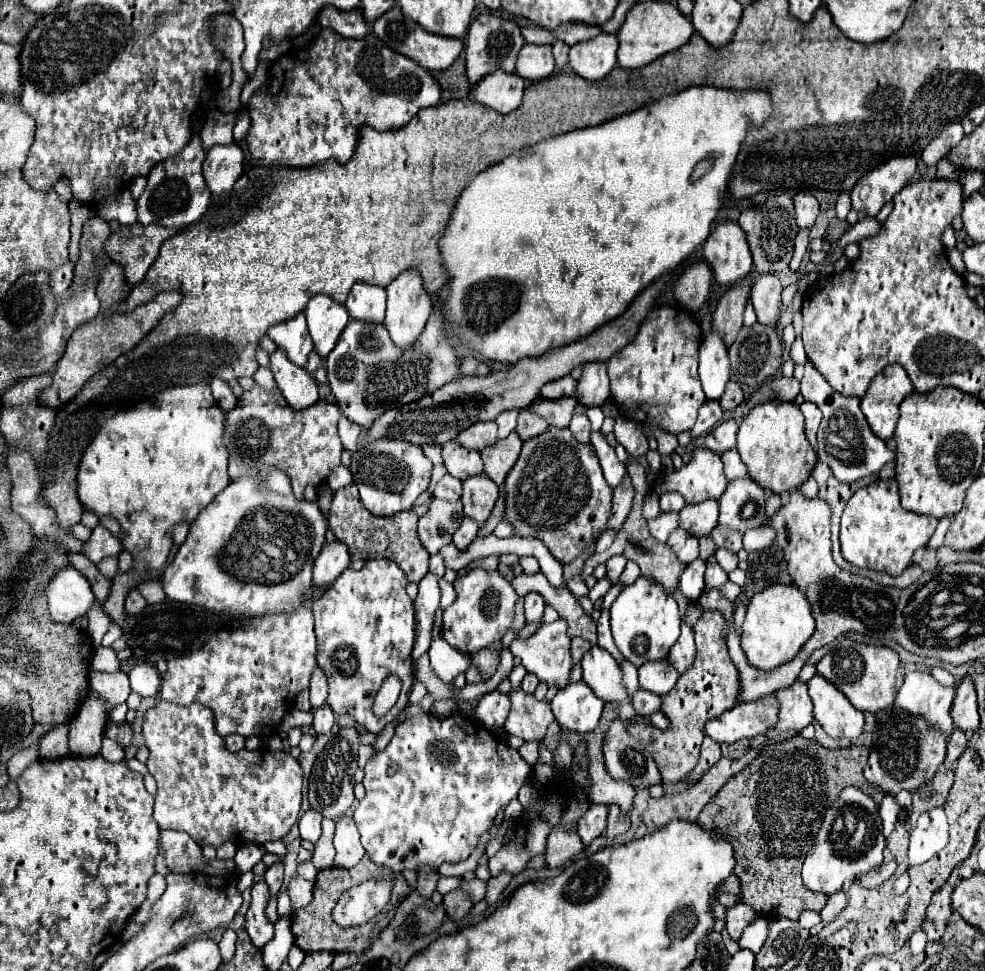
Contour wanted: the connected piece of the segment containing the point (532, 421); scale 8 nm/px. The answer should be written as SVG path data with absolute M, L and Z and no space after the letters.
M527 408L519 412L519 418L517 418L517 434L521 436L521 440L527 440L527 438L533 438L535 434L541 434L545 428L547 428L547 420L541 418L539 414L535 412L529 412Z

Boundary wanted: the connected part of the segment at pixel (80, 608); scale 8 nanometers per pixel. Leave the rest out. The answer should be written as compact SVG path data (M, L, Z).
M73 566L63 568L47 586L47 600L51 618L71 624L73 618L87 614L95 604L91 584Z

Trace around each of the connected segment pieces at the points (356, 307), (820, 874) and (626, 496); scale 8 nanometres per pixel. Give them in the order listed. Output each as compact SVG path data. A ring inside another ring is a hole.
M357 282L349 292L345 308L351 314L351 318L355 318L355 320L373 322L373 324L383 322L385 288L375 286L375 284Z
M847 786L841 790L839 798L827 808L823 822L815 834L813 846L807 850L803 860L803 882L813 892L833 894L845 886L845 880L855 880L863 872L883 862L885 838L883 838L883 822L879 816L879 808L869 794L855 786Z
M629 476L623 478L623 482L613 490L613 516L611 516L611 522L609 526L611 528L619 528L625 518L629 516L629 510L631 510L631 502L633 502L633 484L629 480Z

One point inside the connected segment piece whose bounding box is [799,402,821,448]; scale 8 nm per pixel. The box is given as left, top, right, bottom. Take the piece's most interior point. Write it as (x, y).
(812, 417)

